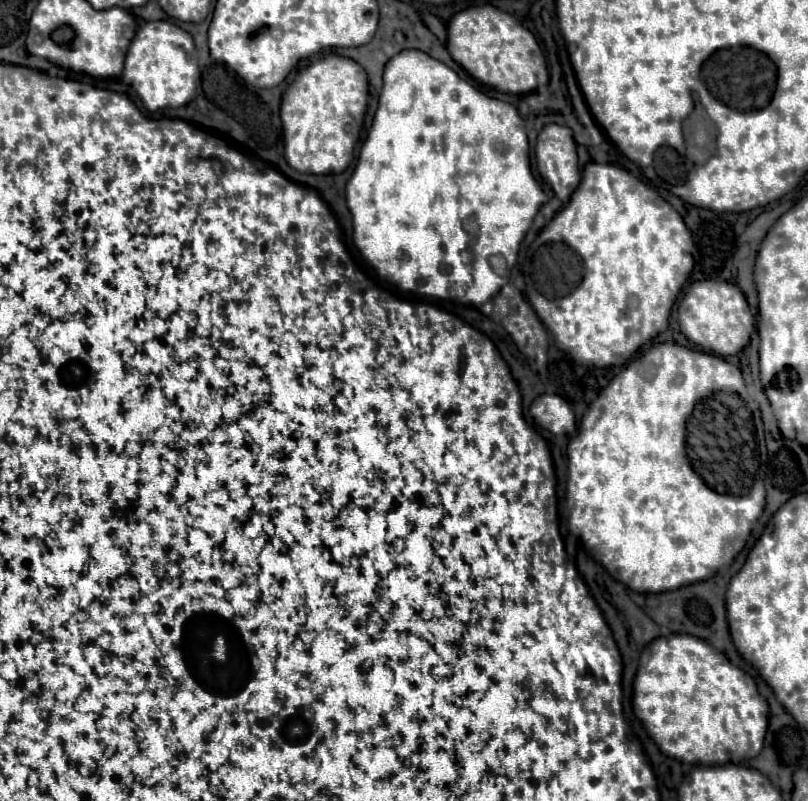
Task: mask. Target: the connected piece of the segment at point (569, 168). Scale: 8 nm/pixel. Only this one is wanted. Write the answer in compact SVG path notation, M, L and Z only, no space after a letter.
M545 125L537 135L535 159L539 175L553 187L555 195L563 203L569 201L581 179L571 129L561 125Z

